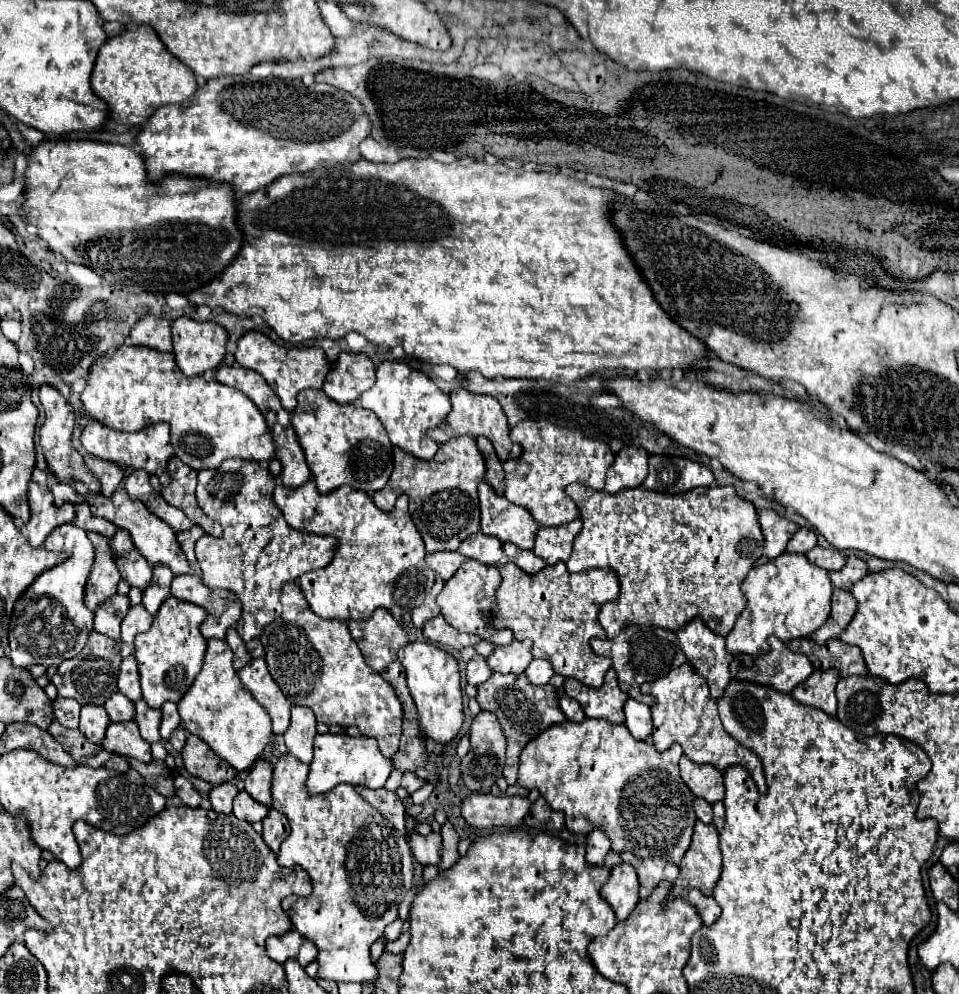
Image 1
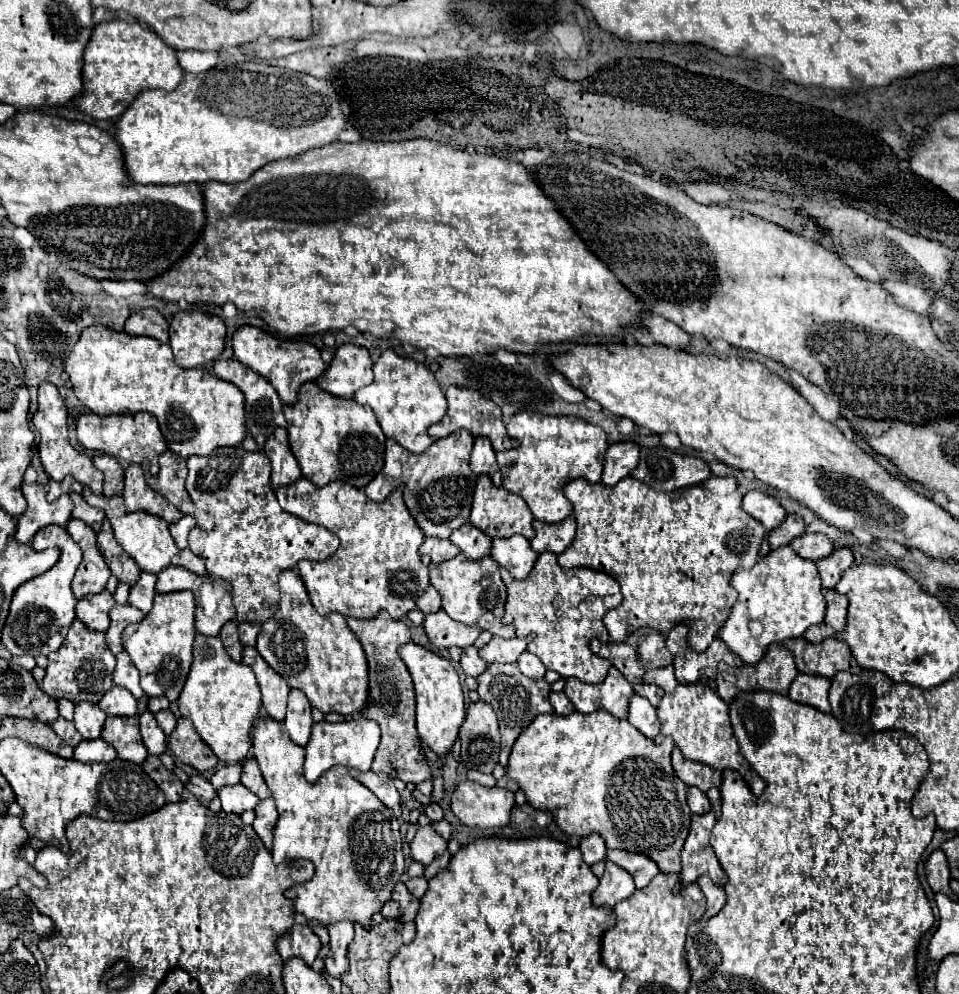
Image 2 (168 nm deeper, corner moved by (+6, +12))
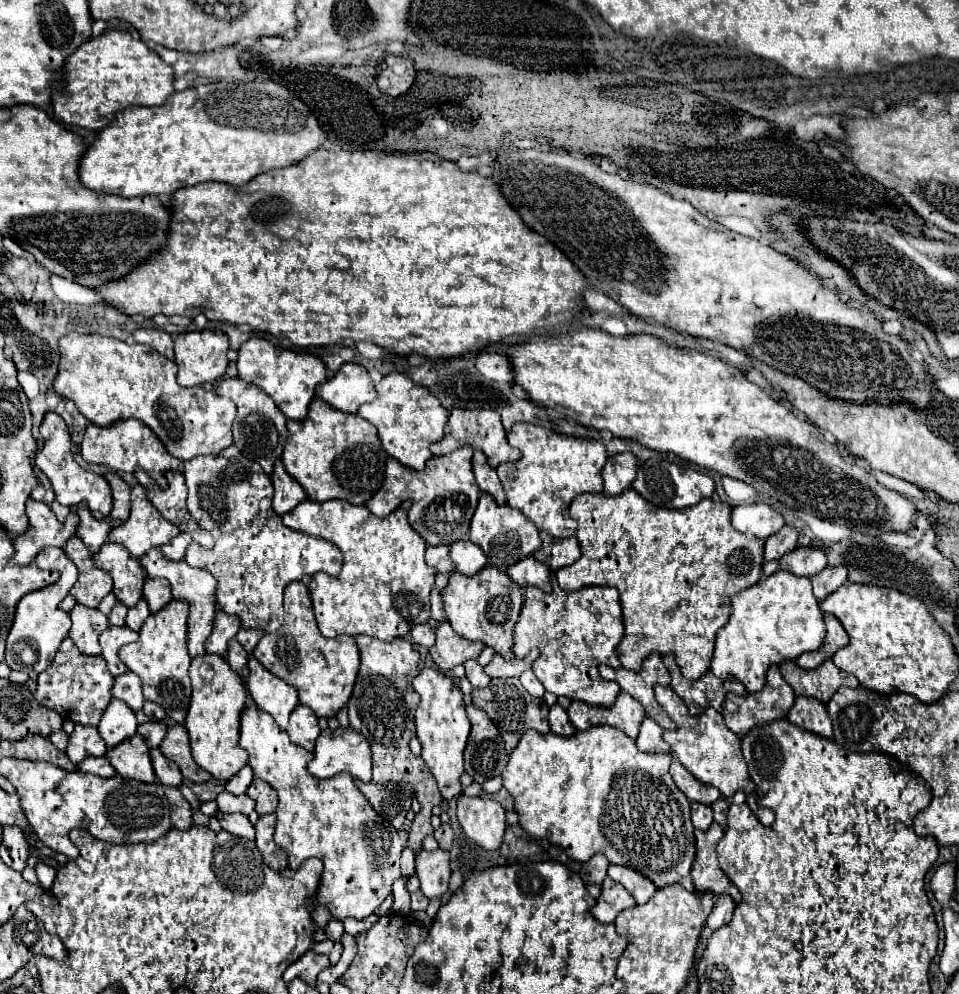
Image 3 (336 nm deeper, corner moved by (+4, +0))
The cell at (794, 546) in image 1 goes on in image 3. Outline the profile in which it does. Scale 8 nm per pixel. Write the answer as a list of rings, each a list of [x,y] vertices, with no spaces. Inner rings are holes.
[[[783,526],[777,534],[765,540],[765,560],[779,560],[783,554],[795,550],[797,546],[797,530],[793,526]]]

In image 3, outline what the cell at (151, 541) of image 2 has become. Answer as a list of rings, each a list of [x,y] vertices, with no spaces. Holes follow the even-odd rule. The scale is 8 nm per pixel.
[[[151,548],[151,552],[147,552],[141,560],[141,566],[145,568],[149,578],[165,578],[171,584],[171,594],[175,600],[187,600],[189,602],[189,622],[187,622],[187,646],[189,646],[189,656],[201,656],[205,654],[205,640],[211,634],[213,628],[213,620],[215,620],[215,612],[217,612],[217,604],[215,604],[215,578],[199,568],[191,568],[185,562],[169,562],[163,558],[163,554],[159,552],[159,548]]]

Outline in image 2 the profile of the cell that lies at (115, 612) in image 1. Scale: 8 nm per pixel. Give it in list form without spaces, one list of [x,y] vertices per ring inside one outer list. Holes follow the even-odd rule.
[[[103,590],[99,594],[89,594],[79,600],[77,604],[77,618],[85,622],[91,630],[105,632],[109,628],[109,610],[115,606],[115,598],[109,590]]]

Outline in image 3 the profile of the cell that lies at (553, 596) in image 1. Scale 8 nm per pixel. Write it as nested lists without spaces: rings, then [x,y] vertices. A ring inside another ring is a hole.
[[[553,576],[553,592],[543,594],[539,588],[529,586],[525,588],[525,608],[519,616],[519,622],[515,626],[515,654],[527,656],[531,648],[541,650],[541,660],[533,662],[533,672],[541,680],[547,692],[555,696],[567,696],[569,700],[579,700],[589,706],[605,706],[609,708],[617,694],[619,694],[619,684],[607,682],[599,676],[599,664],[607,664],[613,668],[619,668],[621,662],[617,658],[617,644],[621,642],[625,634],[623,628],[623,618],[621,618],[621,604],[619,604],[619,592],[611,586],[587,586],[577,592],[565,592],[555,584]]]

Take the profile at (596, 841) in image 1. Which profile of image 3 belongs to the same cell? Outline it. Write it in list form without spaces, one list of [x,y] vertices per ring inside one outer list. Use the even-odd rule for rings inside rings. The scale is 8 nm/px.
[[[597,854],[593,856],[591,860],[587,860],[583,866],[581,866],[581,878],[585,884],[597,884],[601,886],[603,880],[607,878],[607,866],[609,866],[609,860],[603,856],[603,854]]]

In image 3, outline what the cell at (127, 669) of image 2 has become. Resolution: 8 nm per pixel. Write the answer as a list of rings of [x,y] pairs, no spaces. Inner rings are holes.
[[[125,672],[121,676],[115,678],[113,684],[113,698],[119,698],[121,702],[125,702],[133,712],[143,708],[143,692],[141,692],[141,680],[137,674],[133,672]]]

